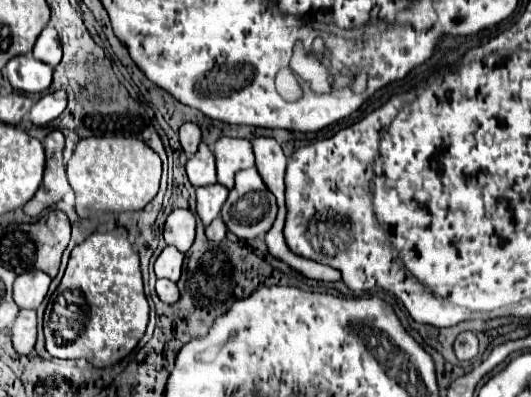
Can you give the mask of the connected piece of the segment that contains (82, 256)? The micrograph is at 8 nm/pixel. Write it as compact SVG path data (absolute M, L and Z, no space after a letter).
M117 227L107 233L93 233L79 243L71 251L59 285L65 285L65 289L81 289L81 293L85 293L85 301L89 301L89 329L73 341L77 359L83 357L95 367L109 367L135 349L149 321L149 303L143 293L139 255L131 249L125 227Z

